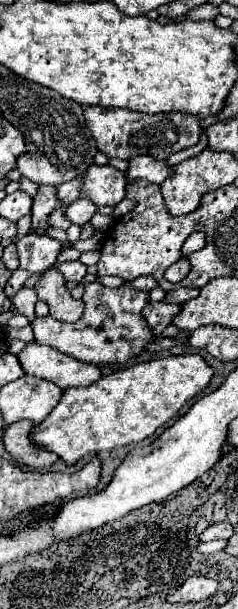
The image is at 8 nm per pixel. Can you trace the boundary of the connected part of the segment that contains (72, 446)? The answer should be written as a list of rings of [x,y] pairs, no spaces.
[[[170,355],[152,361],[134,363],[130,367],[118,369],[110,375],[100,377],[96,383],[88,387],[70,387],[64,389],[60,403],[50,411],[50,415],[32,429],[32,443],[44,447],[46,451],[54,451],[62,461],[76,463],[80,457],[96,451],[110,451],[116,447],[124,447],[130,443],[140,443],[146,437],[154,435],[158,427],[162,427],[168,419],[172,419],[186,401],[196,397],[212,379],[212,367],[200,355]]]

